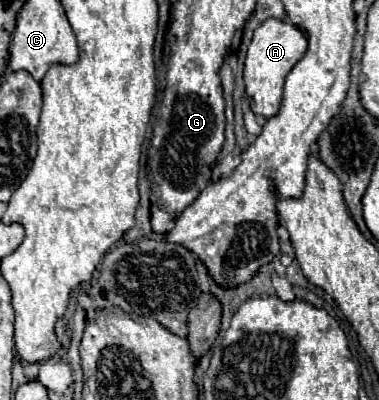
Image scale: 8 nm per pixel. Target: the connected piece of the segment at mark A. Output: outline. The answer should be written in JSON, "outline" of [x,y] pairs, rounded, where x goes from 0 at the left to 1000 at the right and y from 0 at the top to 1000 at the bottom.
{"outline":[[[712,45],[675,70],[644,155],[644,220],[670,285],[718,295],[739,280],[749,200],[770,175],[770,165],[802,140],[807,120],[813,120],[807,85],[765,55]]]}

